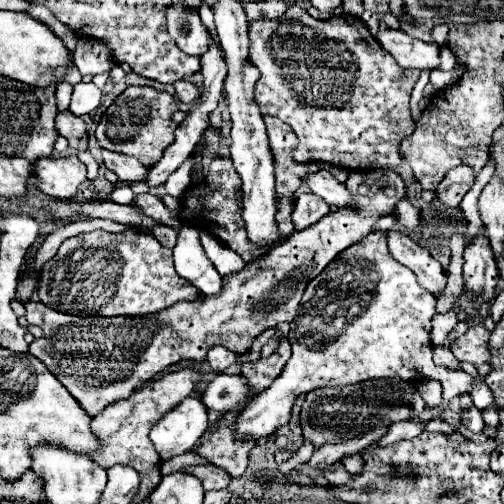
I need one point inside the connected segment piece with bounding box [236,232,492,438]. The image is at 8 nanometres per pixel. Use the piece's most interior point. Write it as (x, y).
(365, 317)

